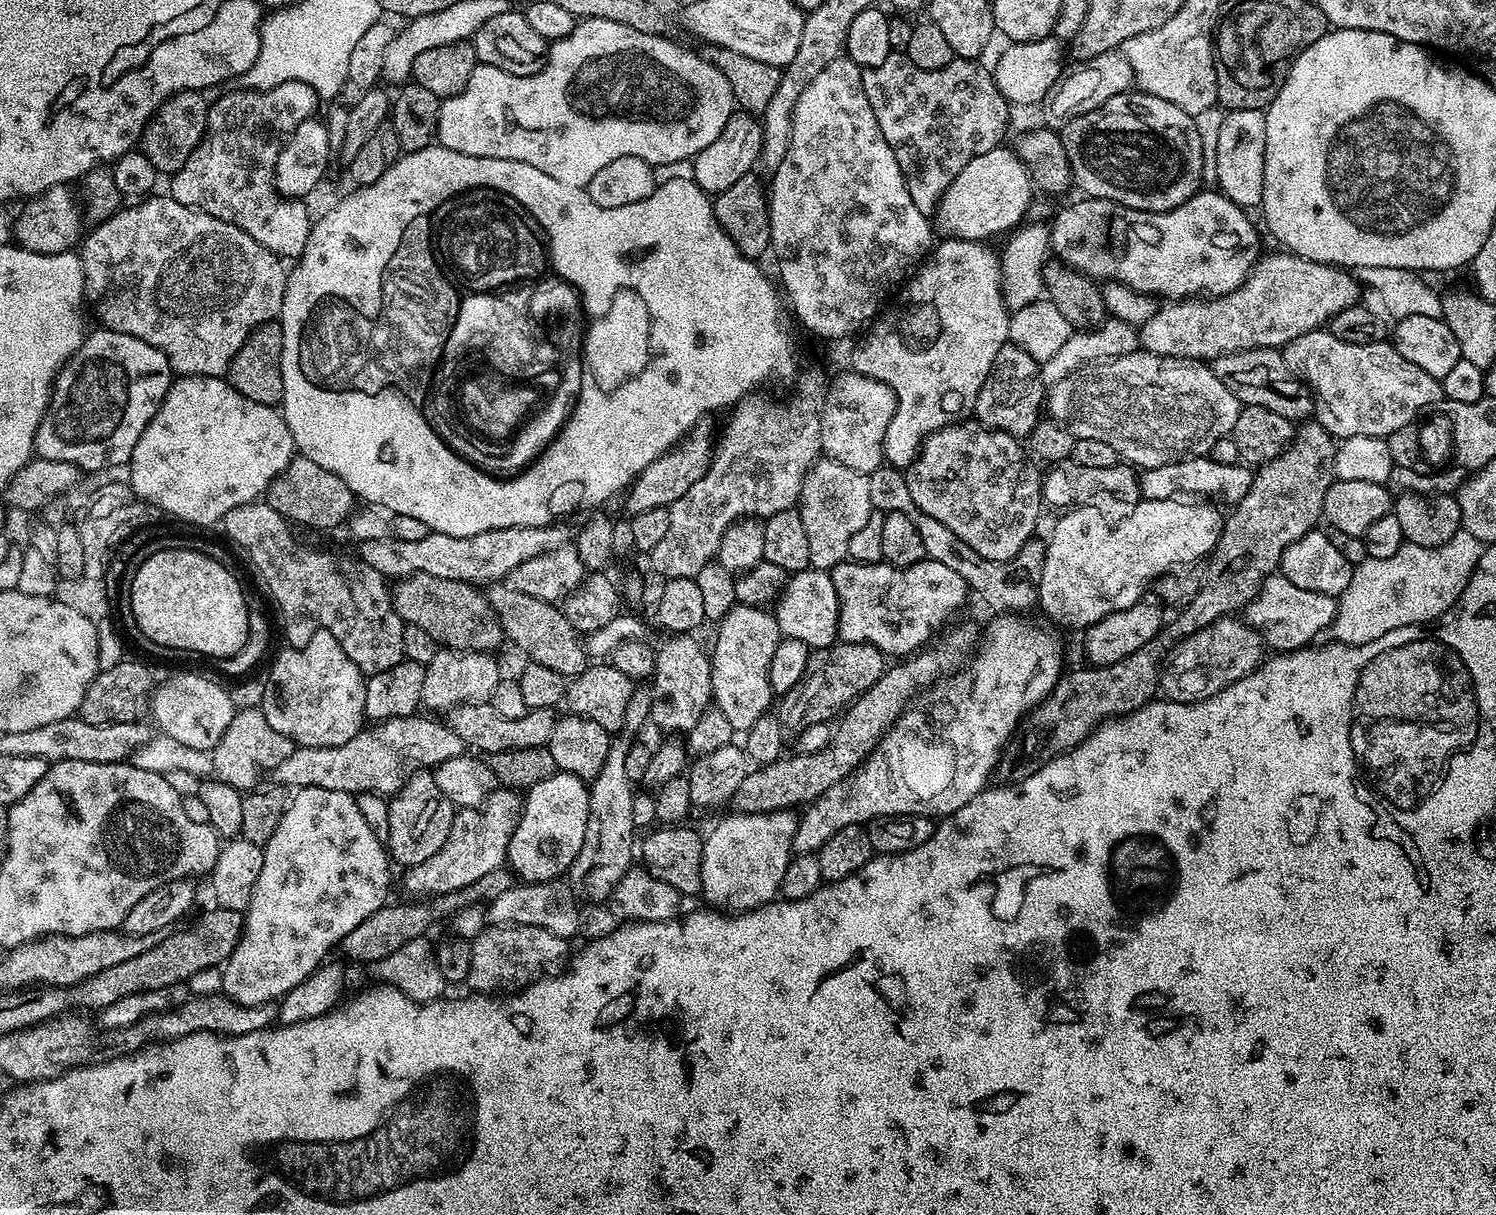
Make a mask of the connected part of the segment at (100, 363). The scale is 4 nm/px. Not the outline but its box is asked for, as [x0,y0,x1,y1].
[35,327,174,472]

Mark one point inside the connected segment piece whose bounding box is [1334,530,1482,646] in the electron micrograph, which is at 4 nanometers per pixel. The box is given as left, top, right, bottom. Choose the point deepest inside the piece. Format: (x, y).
(1415, 586)

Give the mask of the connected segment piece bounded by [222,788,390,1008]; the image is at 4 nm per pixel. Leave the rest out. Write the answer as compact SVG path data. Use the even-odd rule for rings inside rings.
M296 788L293 800L287 801L284 813L281 814L280 821L277 822L274 834L270 842L263 845L264 861L262 862L262 874L258 874L258 882L252 891L252 897L248 903L248 911L242 916L242 931L236 941L236 949L228 955L226 963L223 965L223 995L227 996L235 1004L245 1004L253 1008L259 1004L271 1004L283 998L287 992L294 990L305 980L310 973L325 963L328 951L332 947L339 945L354 926L358 926L360 920L370 918L380 908L385 907L388 894L388 864L390 865L389 853L386 851L382 840L375 836L374 832L366 824L366 818L362 818L357 799L348 792L338 792L336 790L326 790L325 788Z

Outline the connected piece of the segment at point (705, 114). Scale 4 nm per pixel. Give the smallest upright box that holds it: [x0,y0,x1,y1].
[435,18,734,189]

